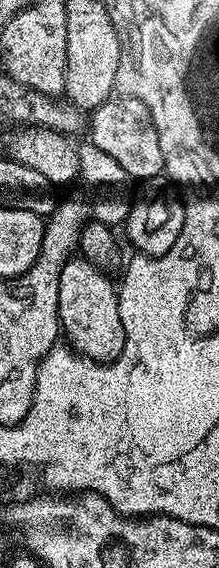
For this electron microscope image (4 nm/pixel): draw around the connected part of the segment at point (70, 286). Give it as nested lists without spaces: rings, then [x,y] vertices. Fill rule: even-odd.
[[[68,260],[59,274],[59,306],[61,330],[68,347],[78,356],[97,364],[111,364],[123,354],[125,331],[121,321],[121,302],[118,289],[108,280],[106,269],[95,267],[90,260]]]

